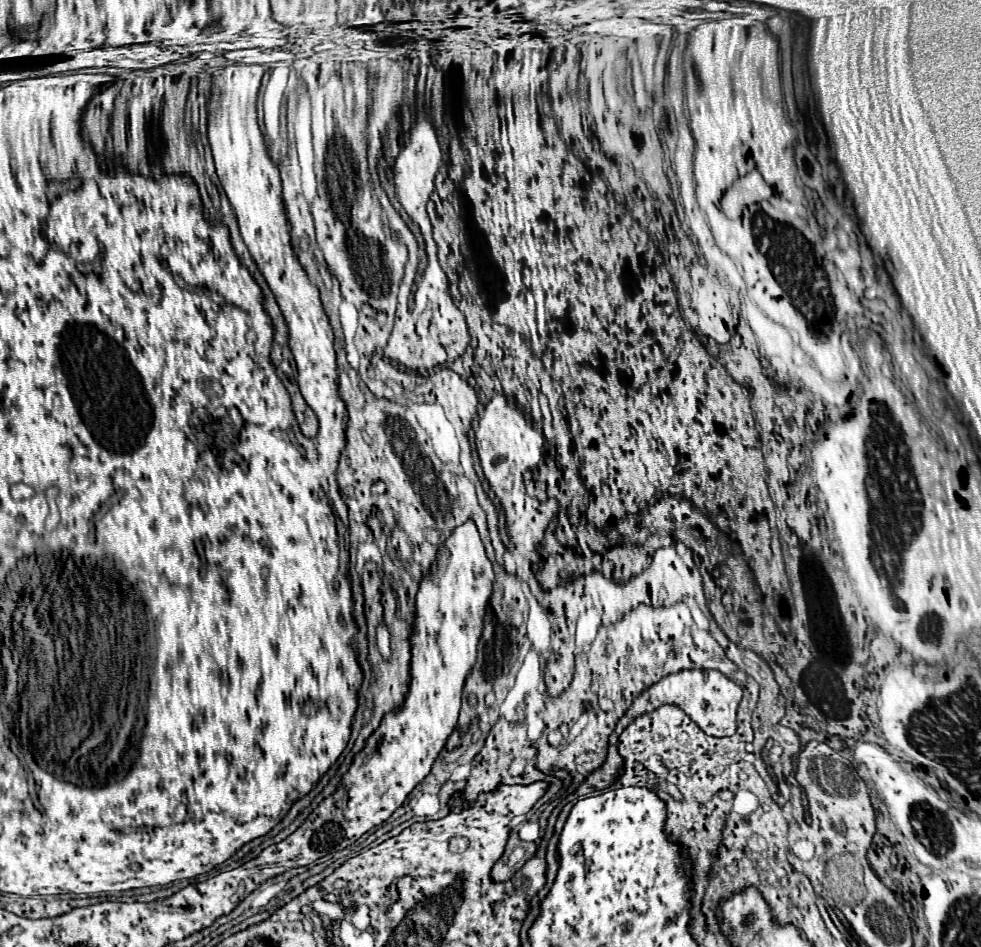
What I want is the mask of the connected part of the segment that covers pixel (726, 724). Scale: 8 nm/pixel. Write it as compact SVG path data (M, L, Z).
M708 669L678 671L678 673L672 673L672 675L664 677L662 681L658 681L656 685L652 685L650 689L646 689L640 697L636 697L634 703L632 703L632 707L628 709L628 713L620 721L616 733L620 733L632 719L636 719L636 717L640 717L644 713L650 713L650 711L658 709L660 705L676 705L706 735L712 735L712 737L734 735L734 731L736 731L736 709L738 709L740 699L742 699L742 687L736 685L726 675L722 675L720 671L708 671Z

